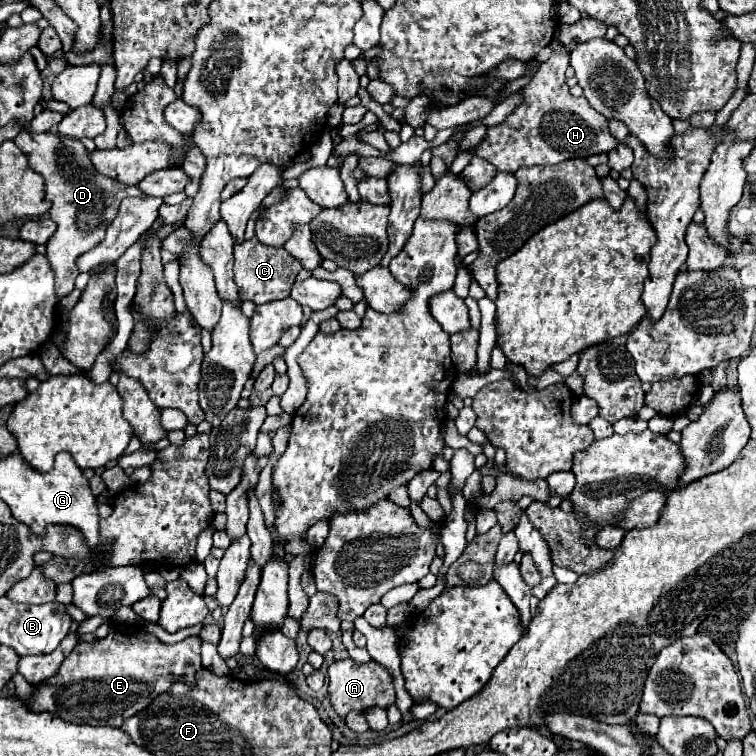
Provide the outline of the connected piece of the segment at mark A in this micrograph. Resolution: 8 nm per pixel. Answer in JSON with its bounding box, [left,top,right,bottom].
[327,660,395,716]

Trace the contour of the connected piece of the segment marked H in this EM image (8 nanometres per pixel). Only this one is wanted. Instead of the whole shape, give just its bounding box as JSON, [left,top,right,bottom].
[475,38,617,172]

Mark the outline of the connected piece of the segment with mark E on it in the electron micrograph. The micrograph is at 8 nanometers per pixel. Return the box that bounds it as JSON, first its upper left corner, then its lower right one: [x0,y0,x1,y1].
[23,622,201,728]

